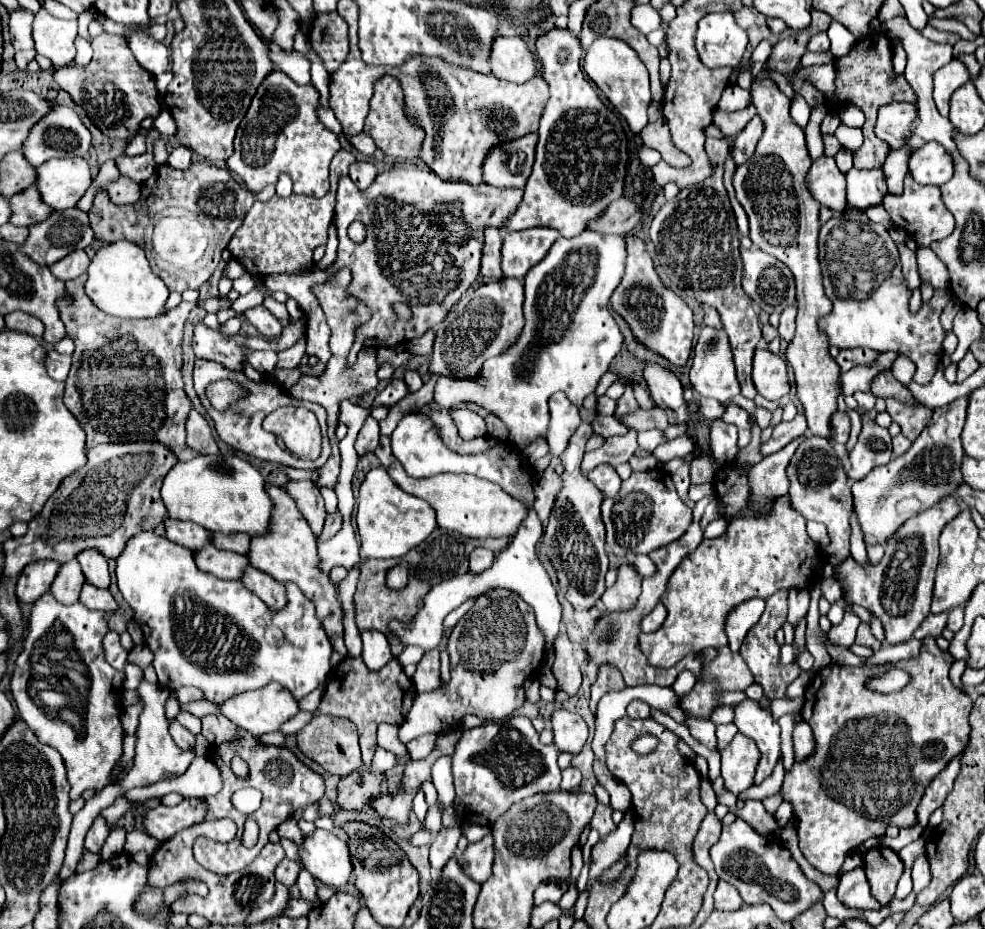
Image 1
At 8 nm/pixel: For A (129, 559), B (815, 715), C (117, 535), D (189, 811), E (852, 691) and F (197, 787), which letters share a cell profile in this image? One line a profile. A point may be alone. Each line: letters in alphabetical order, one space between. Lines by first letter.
A
B E
C
D
F

